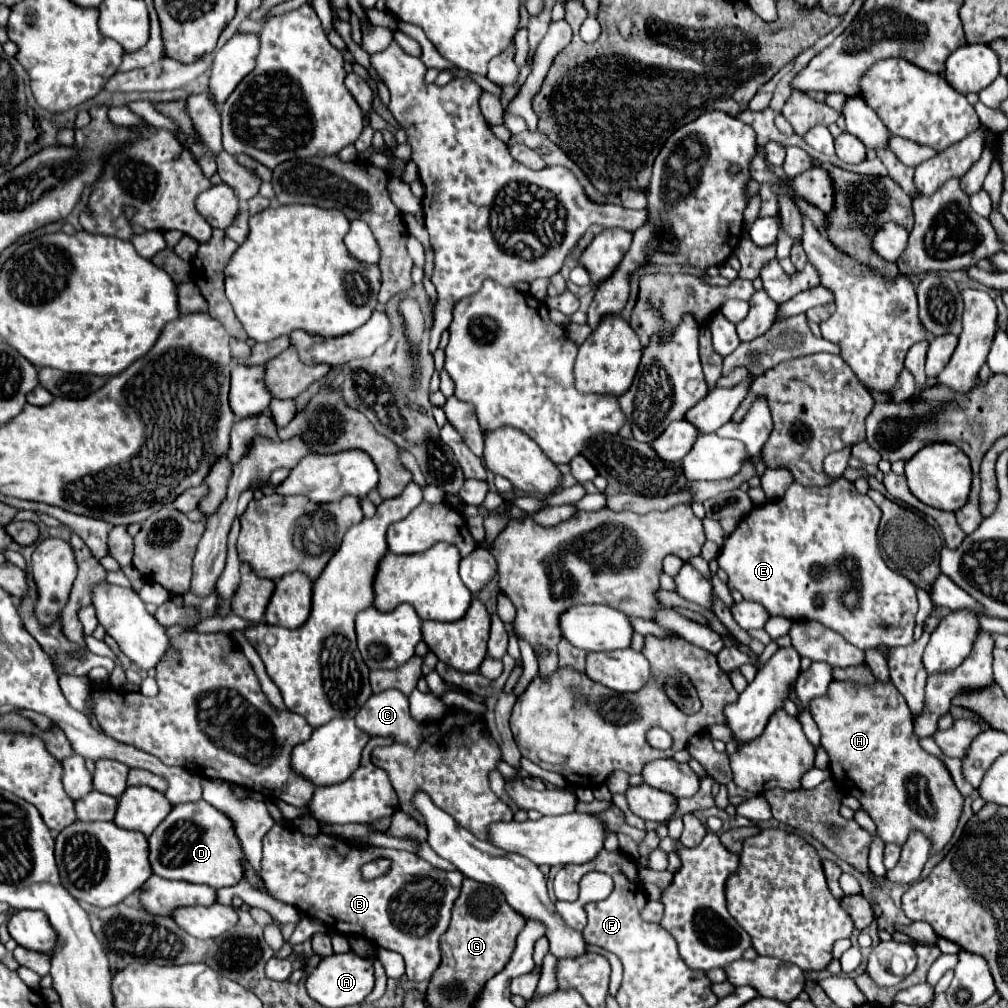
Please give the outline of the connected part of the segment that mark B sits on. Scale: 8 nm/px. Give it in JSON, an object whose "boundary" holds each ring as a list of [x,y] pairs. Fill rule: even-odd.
{"boundary":[[[274,824],[272,830],[262,840],[262,880],[268,888],[268,894],[272,894],[276,900],[282,900],[286,904],[296,906],[304,914],[322,920],[330,930],[338,930],[340,934],[360,934],[370,942],[376,942],[376,946],[394,950],[402,954],[406,962],[406,976],[414,982],[430,980],[436,968],[440,966],[440,950],[438,950],[438,936],[442,936],[448,930],[450,924],[450,908],[454,900],[458,898],[460,886],[462,886],[462,874],[456,872],[444,872],[434,866],[430,866],[426,860],[418,858],[412,852],[404,850],[390,850],[390,848],[356,848],[350,842],[344,842],[340,838],[318,834],[318,836],[304,836],[294,826],[280,826]],[[372,856],[388,856],[392,860],[392,866],[388,874],[366,880],[362,878],[362,866],[372,860]]]}

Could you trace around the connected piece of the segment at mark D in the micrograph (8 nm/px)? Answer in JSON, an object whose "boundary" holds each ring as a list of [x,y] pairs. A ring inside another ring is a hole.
{"boundary":[[[204,800],[176,804],[152,832],[152,836],[148,838],[148,846],[152,872],[166,880],[184,880],[192,884],[222,888],[234,886],[238,880],[242,880],[244,874],[240,864],[240,858],[244,854],[234,834],[232,822]]]}

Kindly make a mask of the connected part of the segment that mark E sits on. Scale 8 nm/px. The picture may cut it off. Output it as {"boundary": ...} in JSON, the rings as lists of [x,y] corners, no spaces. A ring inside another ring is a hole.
{"boundary":[[[840,478],[834,484],[826,486],[826,488],[806,488],[802,484],[792,484],[788,488],[788,492],[784,494],[784,498],[776,500],[776,502],[766,502],[758,508],[754,508],[740,524],[738,528],[726,538],[722,552],[718,554],[718,566],[728,574],[728,588],[730,590],[738,590],[746,600],[758,602],[762,604],[770,616],[784,616],[790,620],[816,620],[824,626],[828,626],[830,630],[842,634],[850,644],[858,646],[860,650],[868,650],[874,646],[908,646],[914,642],[914,622],[916,622],[916,612],[918,612],[918,600],[916,600],[916,588],[914,584],[904,578],[902,574],[890,570],[886,566],[886,562],[882,560],[880,548],[878,548],[878,524],[880,524],[880,508],[864,494],[860,494],[852,482]]]}

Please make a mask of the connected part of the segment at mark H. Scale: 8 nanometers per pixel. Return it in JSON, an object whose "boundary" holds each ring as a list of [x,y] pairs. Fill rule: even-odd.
{"boundary":[[[834,680],[828,686],[828,692],[812,702],[812,716],[822,734],[820,744],[830,756],[832,778],[836,782],[850,780],[856,786],[860,800],[866,800],[860,804],[878,826],[878,838],[884,844],[902,846],[908,840],[910,832],[918,830],[926,838],[930,838],[930,856],[942,852],[958,826],[964,798],[956,790],[944,762],[920,748],[918,736],[912,732],[912,712],[908,710],[904,696],[894,688],[894,684],[884,686],[882,682],[876,682],[872,686],[854,686],[850,682]]]}

